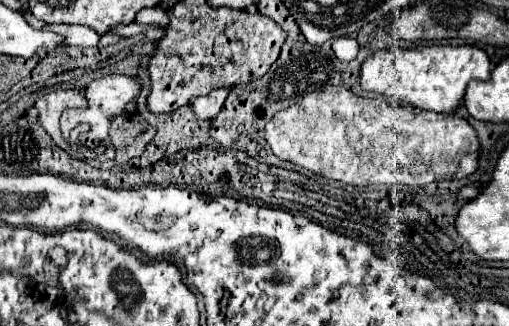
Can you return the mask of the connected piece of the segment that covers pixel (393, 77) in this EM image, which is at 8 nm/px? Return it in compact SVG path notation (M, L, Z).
M425 46L405 50L377 50L361 64L359 84L363 90L397 98L421 110L451 114L463 94L469 80L489 80L491 76L489 56L475 46Z

